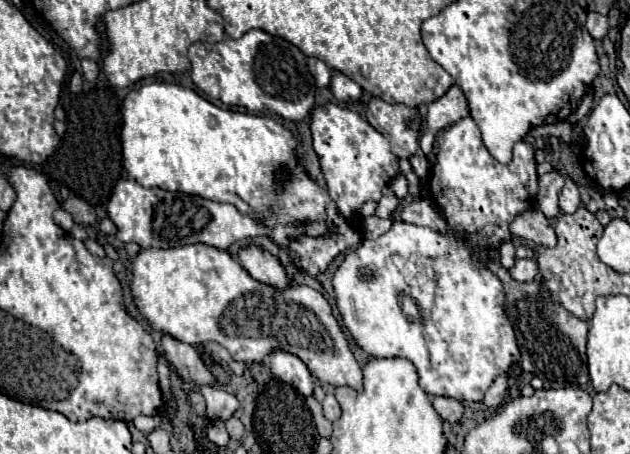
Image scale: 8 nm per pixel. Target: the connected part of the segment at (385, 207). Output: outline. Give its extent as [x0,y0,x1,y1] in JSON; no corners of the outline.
[375,197,399,219]

